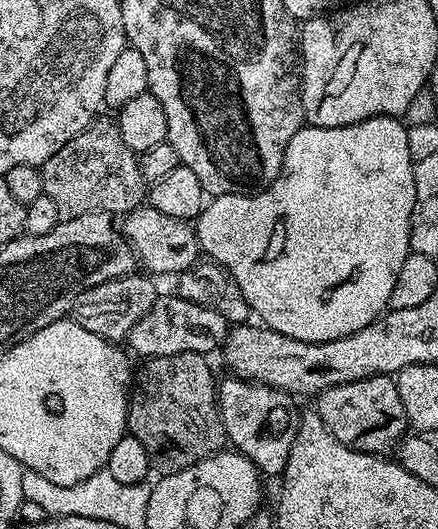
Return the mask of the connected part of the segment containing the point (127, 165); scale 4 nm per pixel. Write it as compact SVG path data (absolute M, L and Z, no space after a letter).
M96 119L95 123L81 130L77 138L65 142L65 146L61 146L61 150L57 150L57 154L53 154L53 158L49 158L41 166L43 194L53 198L60 220L72 220L90 212L126 214L144 203L145 181L139 169L138 155L133 150L129 150L129 146L125 146L118 123L114 119L103 119Z

